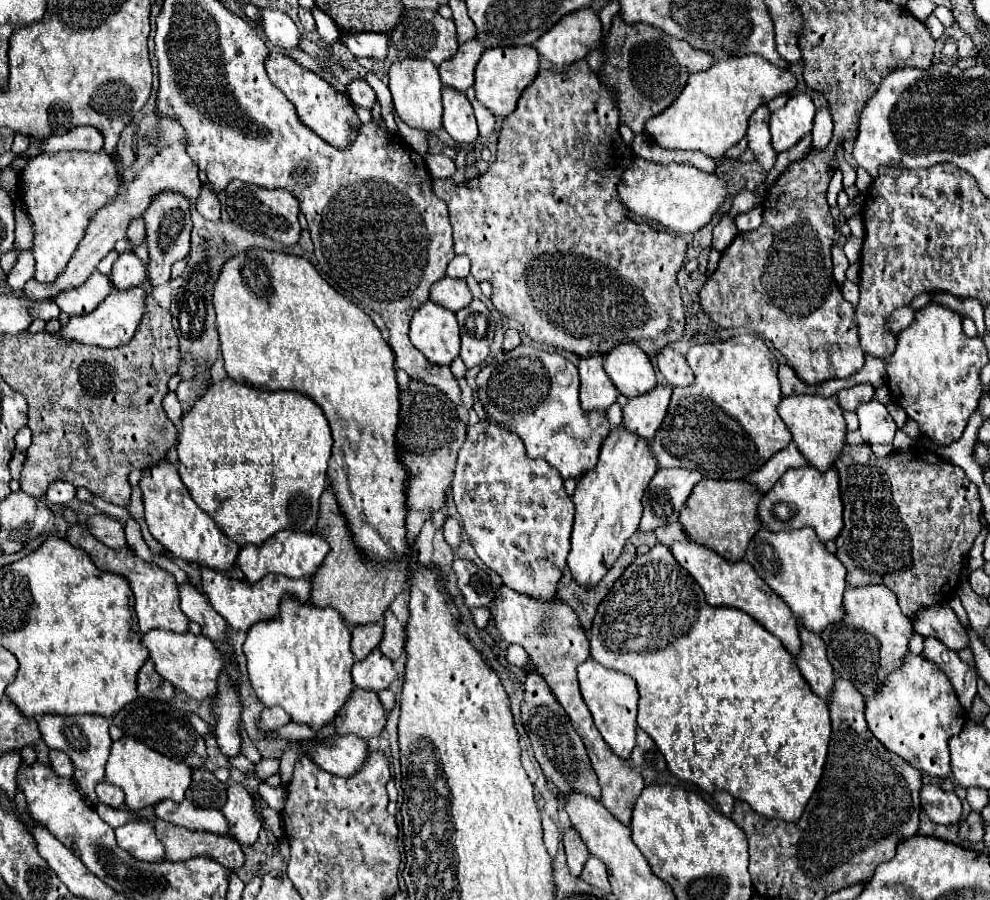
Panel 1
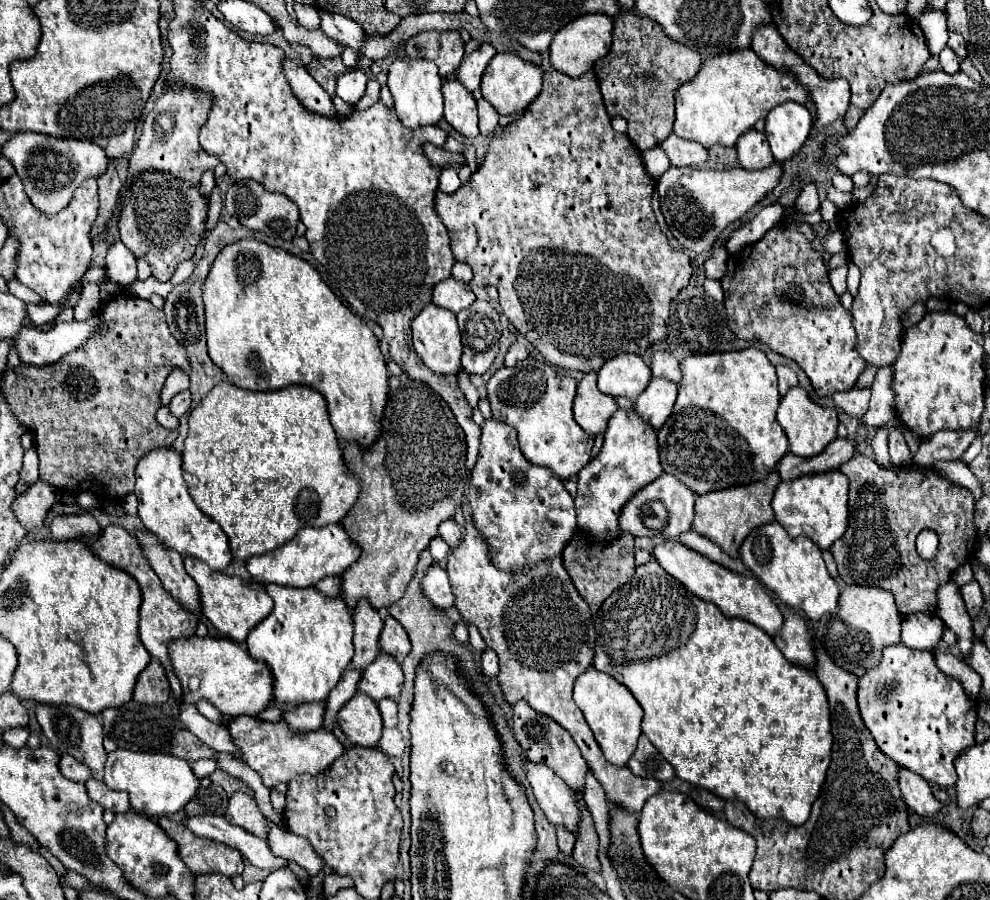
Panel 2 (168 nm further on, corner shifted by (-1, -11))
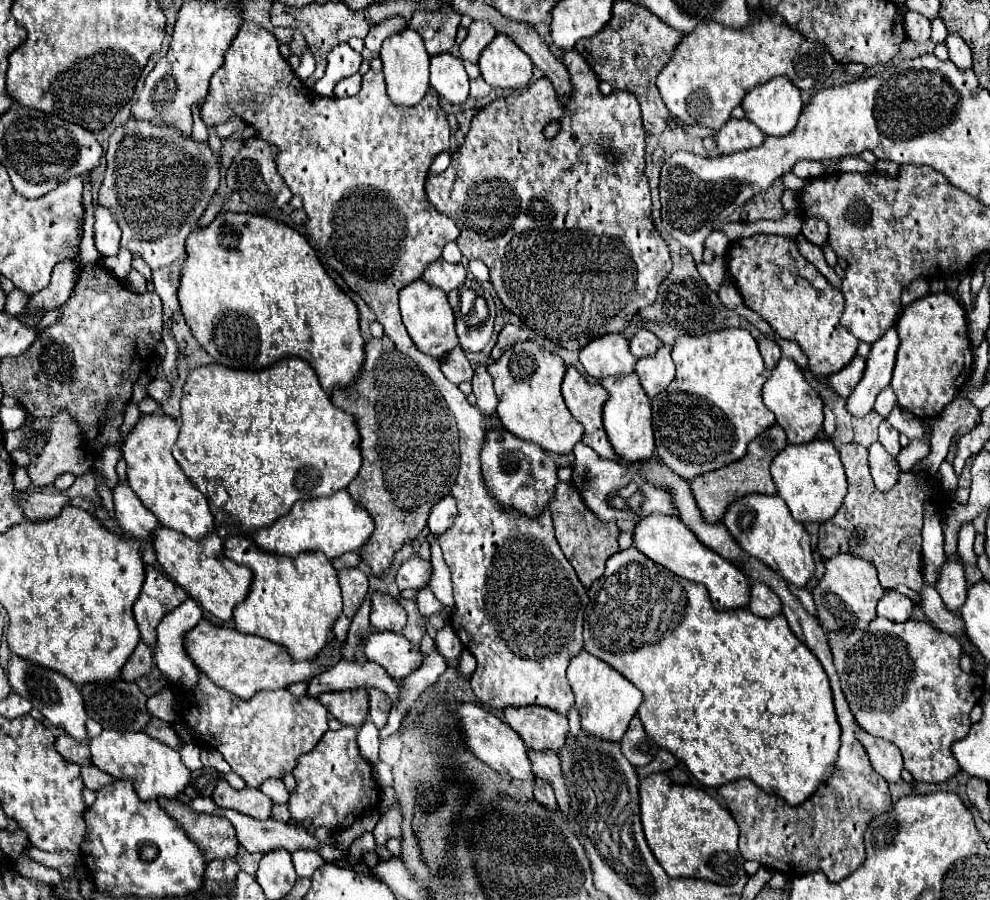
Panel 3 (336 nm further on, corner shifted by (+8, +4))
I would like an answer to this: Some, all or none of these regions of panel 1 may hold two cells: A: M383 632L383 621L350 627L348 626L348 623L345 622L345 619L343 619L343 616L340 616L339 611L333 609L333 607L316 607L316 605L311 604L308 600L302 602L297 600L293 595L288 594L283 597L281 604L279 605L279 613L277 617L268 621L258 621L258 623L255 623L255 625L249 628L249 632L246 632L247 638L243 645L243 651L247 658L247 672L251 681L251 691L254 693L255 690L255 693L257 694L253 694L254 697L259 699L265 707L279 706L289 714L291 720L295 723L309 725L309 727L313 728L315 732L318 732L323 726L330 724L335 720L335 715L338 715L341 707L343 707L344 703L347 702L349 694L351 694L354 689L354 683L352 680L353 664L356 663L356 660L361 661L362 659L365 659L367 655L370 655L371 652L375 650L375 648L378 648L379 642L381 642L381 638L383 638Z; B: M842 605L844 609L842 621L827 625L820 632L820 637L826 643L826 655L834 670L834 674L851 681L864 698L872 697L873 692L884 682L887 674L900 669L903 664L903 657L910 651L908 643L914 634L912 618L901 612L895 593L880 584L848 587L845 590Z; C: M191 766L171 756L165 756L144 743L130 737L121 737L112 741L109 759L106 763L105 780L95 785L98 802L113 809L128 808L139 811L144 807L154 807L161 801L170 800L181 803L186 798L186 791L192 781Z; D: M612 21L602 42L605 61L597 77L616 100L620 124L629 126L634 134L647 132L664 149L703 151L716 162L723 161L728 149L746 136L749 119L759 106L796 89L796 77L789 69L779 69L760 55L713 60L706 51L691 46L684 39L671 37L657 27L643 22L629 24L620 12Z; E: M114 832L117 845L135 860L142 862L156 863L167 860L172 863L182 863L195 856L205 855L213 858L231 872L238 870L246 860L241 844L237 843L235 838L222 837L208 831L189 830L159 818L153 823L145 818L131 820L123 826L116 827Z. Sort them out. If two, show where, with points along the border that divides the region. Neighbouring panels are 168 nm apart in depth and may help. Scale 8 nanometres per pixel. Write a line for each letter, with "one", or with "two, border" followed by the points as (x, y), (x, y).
A: two, border (351, 627), (349, 629), (351, 636), (350, 649), (356, 659)
B: one
C: two, border (106, 781), (118, 786), (122, 790), (124, 794), (123, 804), (125, 806)
D: two, border (714, 60), (706, 69), (696, 70), (686, 79), (676, 98), (645, 125), (646, 131)
E: two, border (153, 822), (152, 828), (154, 833), (164, 846), (165, 859)

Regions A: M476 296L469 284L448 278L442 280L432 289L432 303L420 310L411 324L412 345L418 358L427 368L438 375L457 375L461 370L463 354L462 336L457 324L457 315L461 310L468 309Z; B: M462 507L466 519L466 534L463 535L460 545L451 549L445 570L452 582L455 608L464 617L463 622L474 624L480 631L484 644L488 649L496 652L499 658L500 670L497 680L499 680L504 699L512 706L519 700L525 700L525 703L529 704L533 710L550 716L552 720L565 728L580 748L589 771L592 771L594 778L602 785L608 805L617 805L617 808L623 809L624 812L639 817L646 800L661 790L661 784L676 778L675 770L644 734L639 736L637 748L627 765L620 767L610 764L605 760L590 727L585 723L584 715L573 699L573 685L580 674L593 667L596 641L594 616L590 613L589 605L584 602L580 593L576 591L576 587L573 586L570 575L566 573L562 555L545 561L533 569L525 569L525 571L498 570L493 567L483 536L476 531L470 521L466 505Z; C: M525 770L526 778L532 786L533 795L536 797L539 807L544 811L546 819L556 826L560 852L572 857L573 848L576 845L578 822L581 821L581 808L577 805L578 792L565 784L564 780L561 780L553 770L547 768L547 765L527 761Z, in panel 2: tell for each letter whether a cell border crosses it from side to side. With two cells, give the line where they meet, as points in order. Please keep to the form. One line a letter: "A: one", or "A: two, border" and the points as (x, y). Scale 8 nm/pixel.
A: two, border (432, 303), (444, 307), (456, 315)
B: two, border (627, 764), (627, 767), (633, 773), (641, 777), (653, 777), (661, 783)
C: two, border (556, 827), (561, 824), (575, 837)

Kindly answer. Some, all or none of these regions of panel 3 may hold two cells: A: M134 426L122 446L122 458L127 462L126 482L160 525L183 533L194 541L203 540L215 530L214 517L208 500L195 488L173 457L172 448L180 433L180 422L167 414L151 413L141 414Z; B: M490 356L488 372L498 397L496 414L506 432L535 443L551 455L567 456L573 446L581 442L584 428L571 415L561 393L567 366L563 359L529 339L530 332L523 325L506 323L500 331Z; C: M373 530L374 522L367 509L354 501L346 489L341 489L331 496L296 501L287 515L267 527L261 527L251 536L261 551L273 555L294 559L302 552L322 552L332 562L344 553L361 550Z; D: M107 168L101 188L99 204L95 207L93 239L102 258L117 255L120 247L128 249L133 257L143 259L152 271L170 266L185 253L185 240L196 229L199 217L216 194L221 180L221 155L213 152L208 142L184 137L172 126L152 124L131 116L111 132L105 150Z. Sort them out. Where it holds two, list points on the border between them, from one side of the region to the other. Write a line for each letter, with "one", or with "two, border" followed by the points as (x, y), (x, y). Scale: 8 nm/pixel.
A: one
B: two, border (529, 340), (522, 340), (513, 344), (498, 358), (491, 361)
C: one
D: two, border (99, 204), (102, 204), (109, 210), (118, 224), (121, 231), (120, 246)

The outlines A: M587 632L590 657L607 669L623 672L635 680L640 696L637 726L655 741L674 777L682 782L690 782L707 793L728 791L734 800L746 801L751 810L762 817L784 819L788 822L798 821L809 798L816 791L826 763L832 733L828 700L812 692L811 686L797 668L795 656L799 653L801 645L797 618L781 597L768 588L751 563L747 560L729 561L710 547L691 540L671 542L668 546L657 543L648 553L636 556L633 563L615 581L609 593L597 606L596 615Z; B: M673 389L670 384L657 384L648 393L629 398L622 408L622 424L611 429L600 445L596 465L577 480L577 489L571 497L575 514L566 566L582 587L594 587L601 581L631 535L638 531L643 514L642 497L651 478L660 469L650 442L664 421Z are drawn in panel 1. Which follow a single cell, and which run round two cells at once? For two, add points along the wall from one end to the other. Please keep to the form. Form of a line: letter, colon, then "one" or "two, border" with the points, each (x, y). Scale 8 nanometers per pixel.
A: two, border (668, 545), (670, 554), (700, 587), (710, 604), (734, 606), (747, 612), (794, 656)
B: two, border (621, 424), (636, 434), (650, 441)

